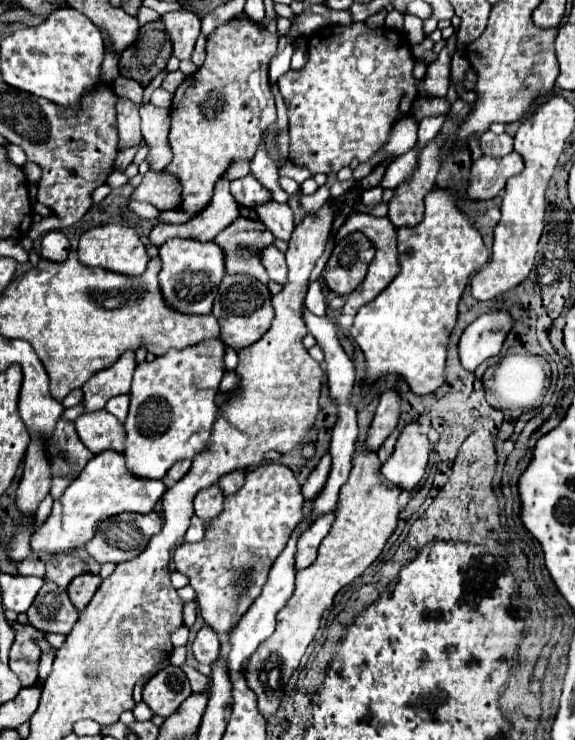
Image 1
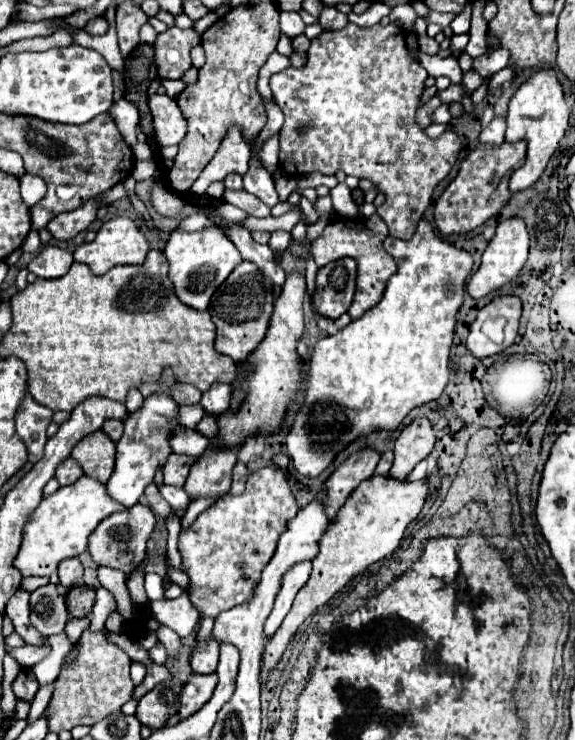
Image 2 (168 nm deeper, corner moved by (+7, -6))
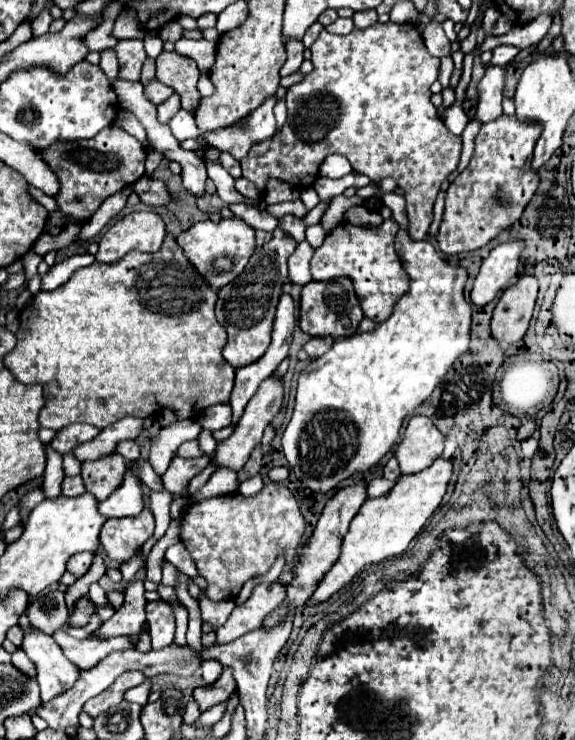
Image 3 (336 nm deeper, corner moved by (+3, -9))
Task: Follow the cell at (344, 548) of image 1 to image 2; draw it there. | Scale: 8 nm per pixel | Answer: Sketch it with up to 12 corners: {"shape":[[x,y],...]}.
{"shape":[[375,474],[319,540],[313,572],[267,640],[261,686],[299,626],[389,556],[427,482]]}

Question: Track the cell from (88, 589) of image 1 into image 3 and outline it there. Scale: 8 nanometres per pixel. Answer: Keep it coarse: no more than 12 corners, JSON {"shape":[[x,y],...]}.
{"shape":[[89,597],[77,599],[69,627],[85,627],[95,605]]}

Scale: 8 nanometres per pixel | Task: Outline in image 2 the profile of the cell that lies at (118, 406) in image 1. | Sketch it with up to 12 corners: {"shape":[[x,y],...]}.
{"shape":[[121,420],[105,422],[103,430],[113,442],[123,434]]}

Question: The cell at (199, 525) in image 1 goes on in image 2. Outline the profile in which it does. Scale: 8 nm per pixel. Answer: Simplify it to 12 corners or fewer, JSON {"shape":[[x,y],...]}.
{"shape":[[161,486],[163,498],[173,512],[189,508],[183,488]]}

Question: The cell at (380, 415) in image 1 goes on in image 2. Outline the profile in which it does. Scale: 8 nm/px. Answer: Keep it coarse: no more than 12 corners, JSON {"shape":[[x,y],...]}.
{"shape":[[361,448],[327,480],[325,508],[333,520],[355,486],[375,474],[381,452]]}

